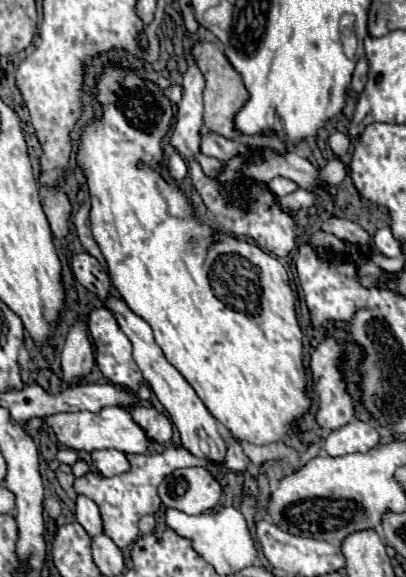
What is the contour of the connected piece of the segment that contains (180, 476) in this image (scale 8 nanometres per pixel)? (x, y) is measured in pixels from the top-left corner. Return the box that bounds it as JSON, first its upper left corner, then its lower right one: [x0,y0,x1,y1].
[159,466,221,514]

